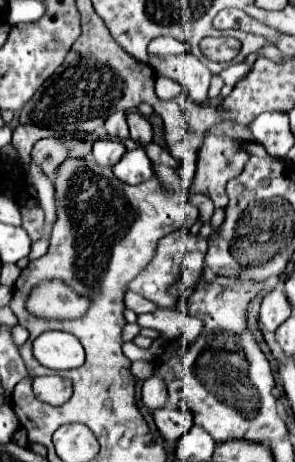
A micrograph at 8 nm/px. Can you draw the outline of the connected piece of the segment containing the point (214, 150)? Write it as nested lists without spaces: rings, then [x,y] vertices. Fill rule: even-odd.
[[[206,137],[196,161],[190,193],[208,195],[216,207],[224,207],[224,187],[244,169],[248,155],[238,147],[240,139]]]

